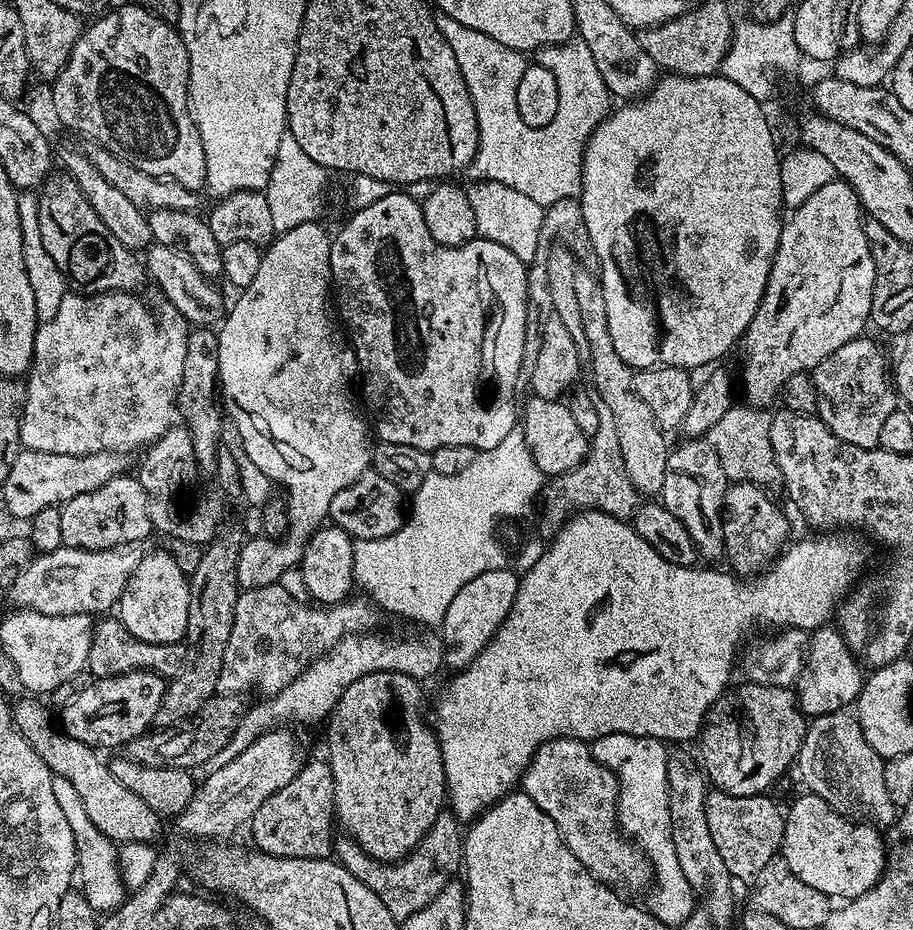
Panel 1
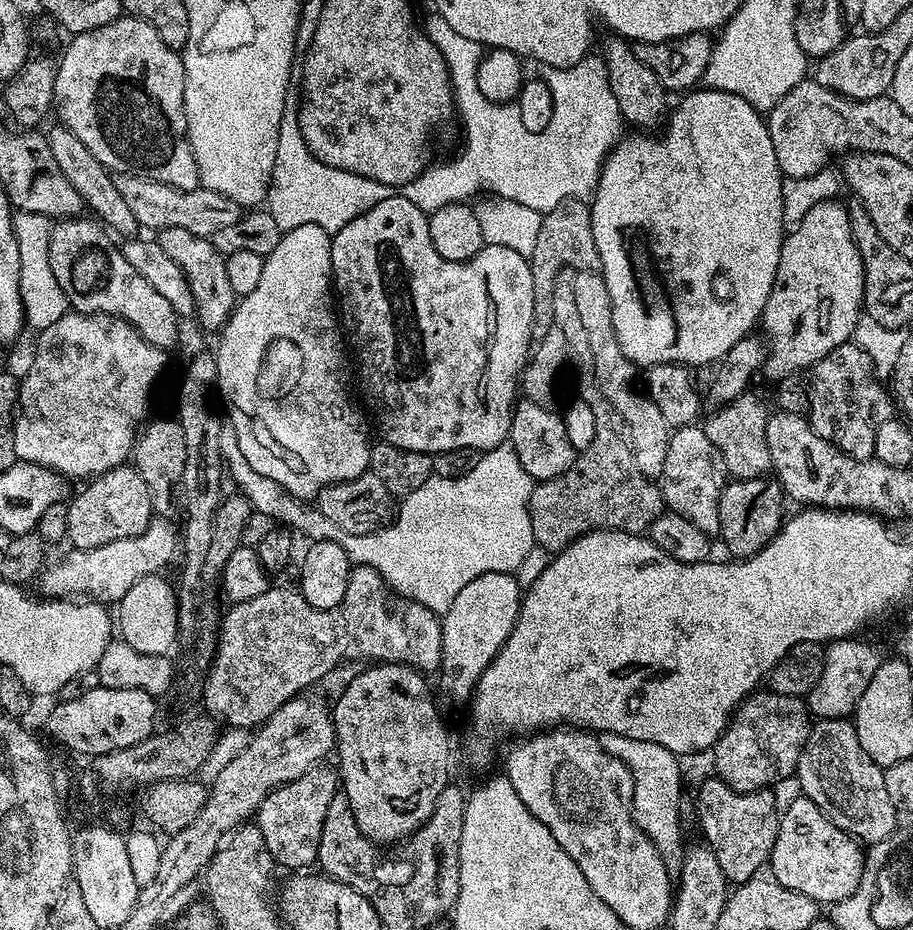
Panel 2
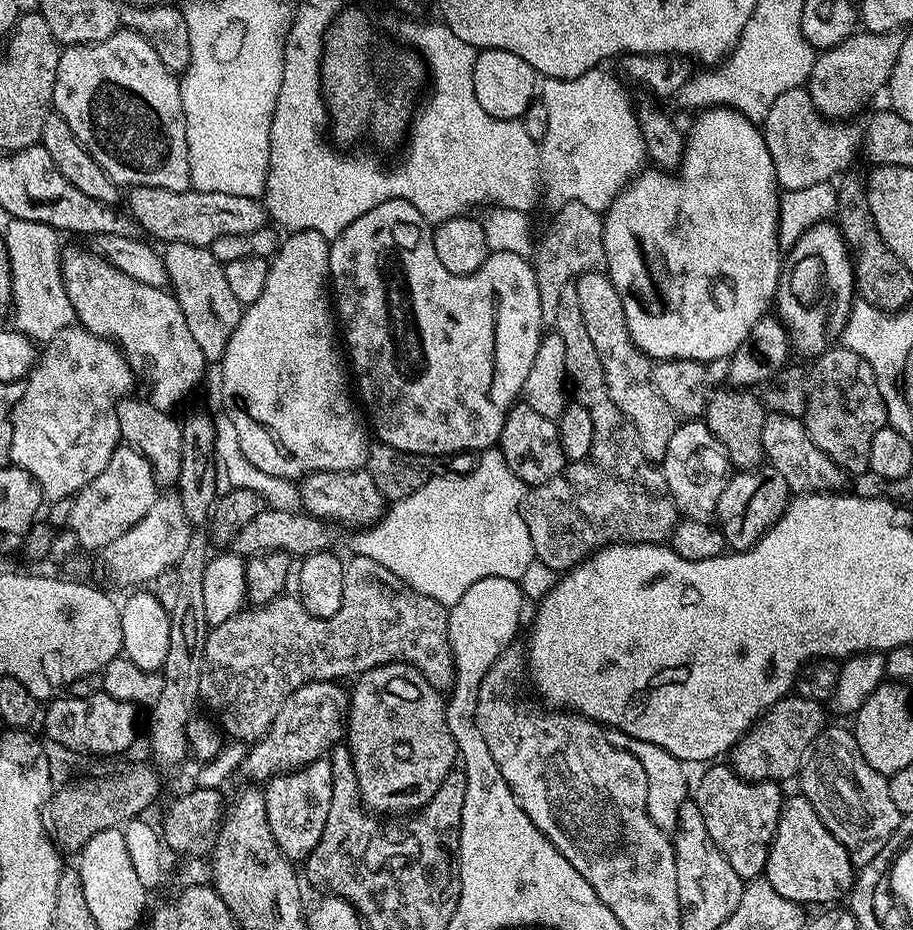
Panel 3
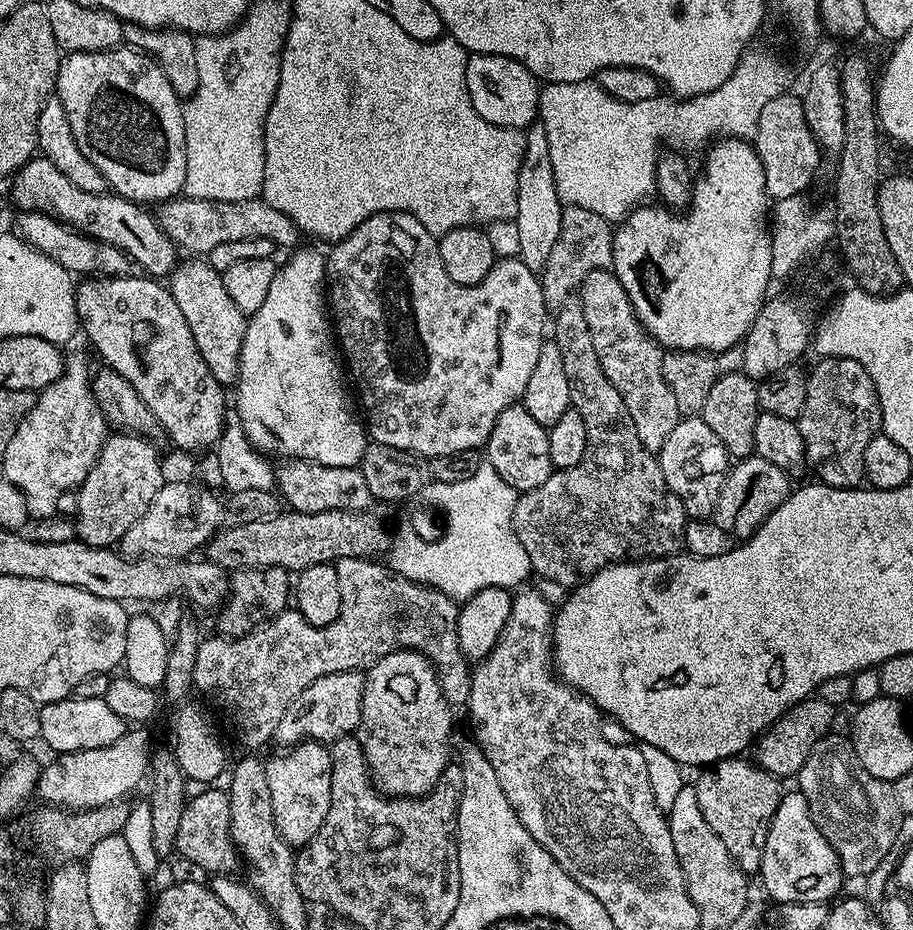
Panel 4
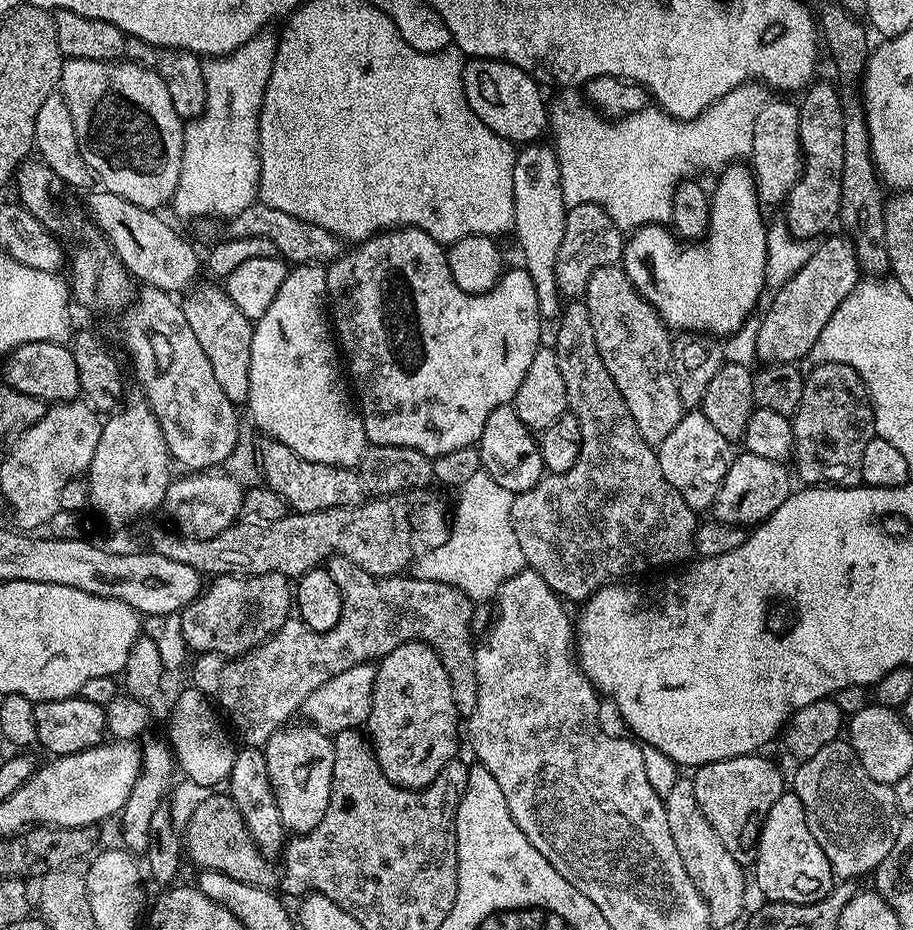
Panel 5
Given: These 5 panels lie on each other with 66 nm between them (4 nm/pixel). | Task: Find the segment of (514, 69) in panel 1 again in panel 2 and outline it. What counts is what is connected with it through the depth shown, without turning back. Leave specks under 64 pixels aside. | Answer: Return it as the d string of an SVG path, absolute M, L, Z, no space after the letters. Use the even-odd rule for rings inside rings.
M432 14L428 21L423 21L422 27L430 42L438 46L442 58L448 63L448 75L452 78L454 112L457 117L460 115L460 124L464 127L464 149L460 156L453 160L444 160L441 164L429 163L406 186L408 199L413 200L426 214L430 214L447 204L468 202L481 194L491 194L496 188L504 188L504 174L488 172L488 156L480 156L480 148L488 148L488 124L504 124L504 104L494 104L478 88L480 61L486 55L483 44L458 34L458 30L451 28L450 22L446 22L446 18L439 14Z

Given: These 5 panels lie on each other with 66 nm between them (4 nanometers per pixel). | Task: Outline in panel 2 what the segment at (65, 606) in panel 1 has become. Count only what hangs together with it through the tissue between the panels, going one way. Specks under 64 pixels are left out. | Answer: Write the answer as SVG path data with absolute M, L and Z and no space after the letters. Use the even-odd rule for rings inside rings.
M156 518L152 523L142 530L142 534L122 538L118 542L106 542L106 546L97 548L78 548L69 551L69 556L61 558L57 564L49 563L47 567L39 573L38 583L40 582L39 595L44 598L87 598L105 606L116 606L119 604L123 595L130 590L134 582L152 573L159 573L172 560L172 555L178 552L178 532L167 524L167 519Z

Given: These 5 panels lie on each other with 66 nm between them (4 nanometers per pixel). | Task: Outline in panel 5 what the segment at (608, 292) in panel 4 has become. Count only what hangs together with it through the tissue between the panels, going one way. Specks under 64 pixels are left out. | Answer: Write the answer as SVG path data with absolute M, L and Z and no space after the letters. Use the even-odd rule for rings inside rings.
M620 264L596 268L590 274L582 299L590 310L598 354L602 354L610 378L614 378L614 386L618 386L618 394L622 394L634 426L638 426L638 434L642 434L646 443L659 446L686 415L672 377L673 333L642 294L638 294Z

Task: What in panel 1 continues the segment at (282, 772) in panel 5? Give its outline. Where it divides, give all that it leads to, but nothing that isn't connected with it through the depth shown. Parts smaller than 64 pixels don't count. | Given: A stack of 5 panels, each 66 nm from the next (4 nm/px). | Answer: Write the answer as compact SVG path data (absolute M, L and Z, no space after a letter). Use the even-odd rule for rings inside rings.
M309 759L301 768L300 773L282 790L278 790L252 815L250 829L252 828L252 840L259 851L271 856L285 856L286 858L310 858L311 860L322 860L331 857L334 852L334 835L332 836L332 824L334 828L334 774L332 765L323 759Z

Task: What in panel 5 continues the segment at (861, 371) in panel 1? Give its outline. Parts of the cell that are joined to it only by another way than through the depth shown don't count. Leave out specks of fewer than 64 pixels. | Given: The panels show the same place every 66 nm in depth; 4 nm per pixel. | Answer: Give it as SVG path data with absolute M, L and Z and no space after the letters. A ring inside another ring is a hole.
M817 364L804 378L802 402L791 417L792 454L791 463L796 463L795 475L804 479L808 486L856 486L861 483L862 454L866 451L866 442L876 436L872 404L868 401L868 392L858 373L850 366L841 364Z

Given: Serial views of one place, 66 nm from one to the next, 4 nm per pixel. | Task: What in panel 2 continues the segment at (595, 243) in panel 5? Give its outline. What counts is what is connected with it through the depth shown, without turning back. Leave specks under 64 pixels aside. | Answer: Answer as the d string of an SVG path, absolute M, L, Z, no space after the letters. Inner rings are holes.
M563 200L554 210L543 213L544 221L539 227L537 245L529 256L529 264L534 283L534 322L531 336L535 343L555 327L554 320L554 282L563 267L577 270L596 270L600 267L598 245L594 242L591 207L583 200Z

